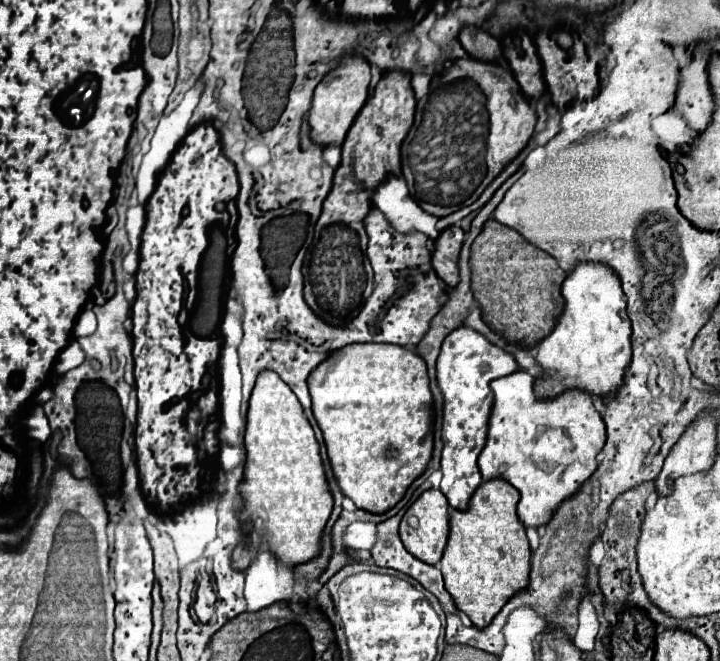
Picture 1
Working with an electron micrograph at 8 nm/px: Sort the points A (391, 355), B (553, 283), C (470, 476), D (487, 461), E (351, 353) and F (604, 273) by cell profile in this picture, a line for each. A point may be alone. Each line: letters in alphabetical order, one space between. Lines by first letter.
A E
B
C
D
F

